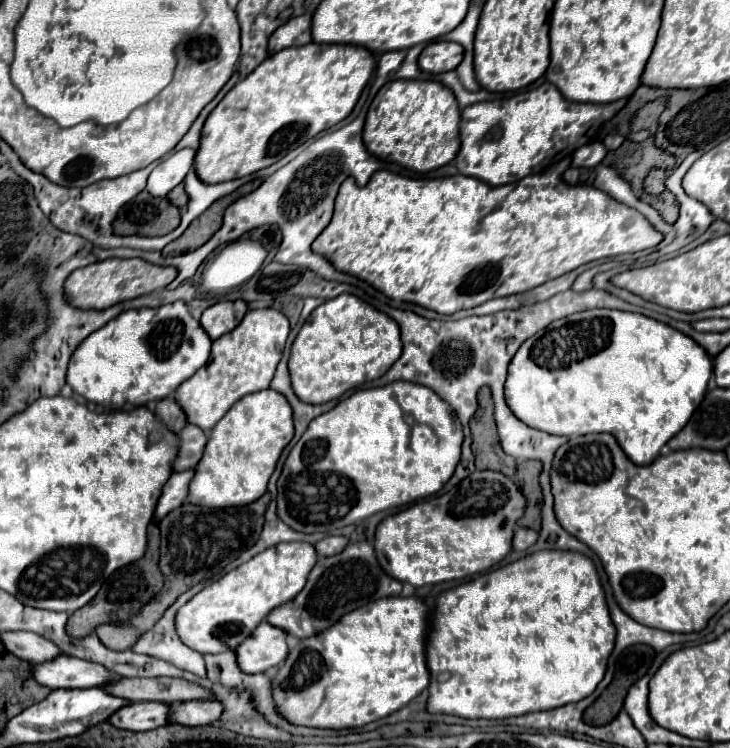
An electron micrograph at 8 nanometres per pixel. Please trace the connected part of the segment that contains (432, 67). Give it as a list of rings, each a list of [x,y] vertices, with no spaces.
[[[433,41],[419,55],[419,69],[427,73],[453,71],[463,61],[463,47],[451,41]]]

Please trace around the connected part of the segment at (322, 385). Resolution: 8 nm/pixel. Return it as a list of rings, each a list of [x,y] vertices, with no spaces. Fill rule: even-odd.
[[[343,293],[325,301],[309,315],[291,345],[287,367],[297,397],[303,403],[319,405],[383,377],[399,355],[401,339],[397,323],[355,295]]]

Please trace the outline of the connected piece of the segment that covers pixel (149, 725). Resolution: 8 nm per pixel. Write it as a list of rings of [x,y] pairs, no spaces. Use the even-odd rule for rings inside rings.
[[[153,701],[129,703],[125,705],[125,709],[117,709],[117,713],[109,715],[107,723],[111,723],[117,729],[149,731],[167,725],[167,713],[169,707],[165,703],[153,703]]]

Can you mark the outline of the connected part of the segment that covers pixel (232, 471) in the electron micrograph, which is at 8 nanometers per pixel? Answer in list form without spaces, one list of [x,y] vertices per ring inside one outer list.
[[[265,389],[253,395],[245,395],[211,429],[203,457],[197,463],[195,475],[189,483],[185,503],[227,509],[233,505],[249,505],[257,501],[265,493],[275,463],[291,439],[293,411],[281,393]]]

